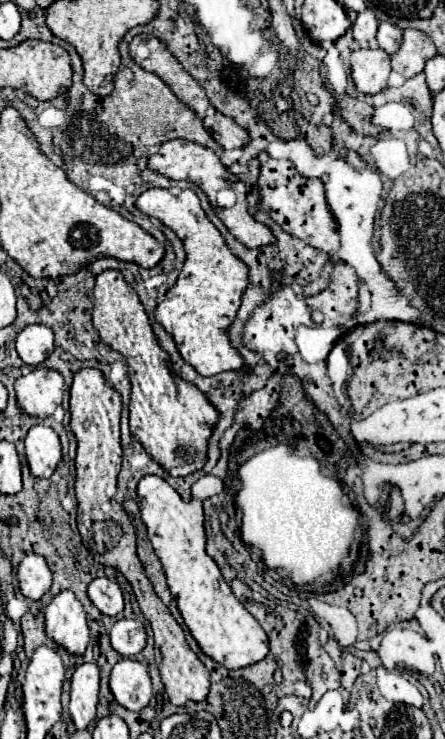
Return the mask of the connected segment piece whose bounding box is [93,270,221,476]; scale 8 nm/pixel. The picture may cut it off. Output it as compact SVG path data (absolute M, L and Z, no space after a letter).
M105 270L95 278L93 326L105 344L127 358L131 378L131 434L171 476L187 476L201 470L207 462L209 438L221 414L193 382L171 372L167 366L169 354L159 346L139 294L119 270Z

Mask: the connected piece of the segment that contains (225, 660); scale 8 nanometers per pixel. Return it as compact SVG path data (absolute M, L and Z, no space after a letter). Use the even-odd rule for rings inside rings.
M143 476L137 484L137 500L147 536L161 558L169 590L199 648L217 664L237 670L263 660L269 640L259 622L233 596L215 560L205 552L205 514L201 502L185 502L179 492L159 476Z

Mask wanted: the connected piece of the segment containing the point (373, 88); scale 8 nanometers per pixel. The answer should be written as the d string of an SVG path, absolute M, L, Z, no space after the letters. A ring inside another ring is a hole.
M359 48L351 54L351 76L355 88L363 94L377 94L387 88L391 74L389 54L381 48Z

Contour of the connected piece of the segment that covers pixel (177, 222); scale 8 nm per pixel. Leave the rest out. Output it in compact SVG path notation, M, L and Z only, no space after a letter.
M151 188L137 198L137 208L147 216L159 218L185 244L187 260L177 284L155 310L155 318L175 338L183 360L201 376L215 376L227 370L249 370L243 356L229 340L229 326L249 286L249 266L229 250L223 234L205 216L199 196L193 190Z

